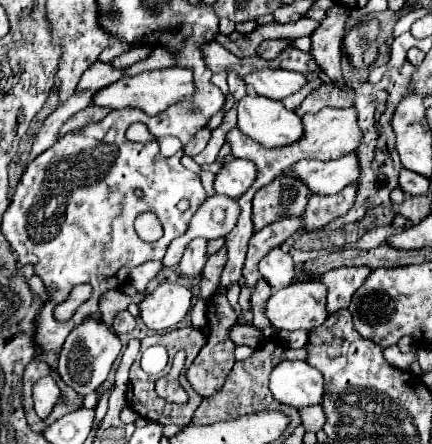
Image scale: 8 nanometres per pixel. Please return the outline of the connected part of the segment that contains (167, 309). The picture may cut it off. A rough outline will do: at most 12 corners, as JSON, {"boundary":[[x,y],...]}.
{"boundary":[[159,284],[141,304],[149,330],[173,330],[191,310],[193,292]]}

